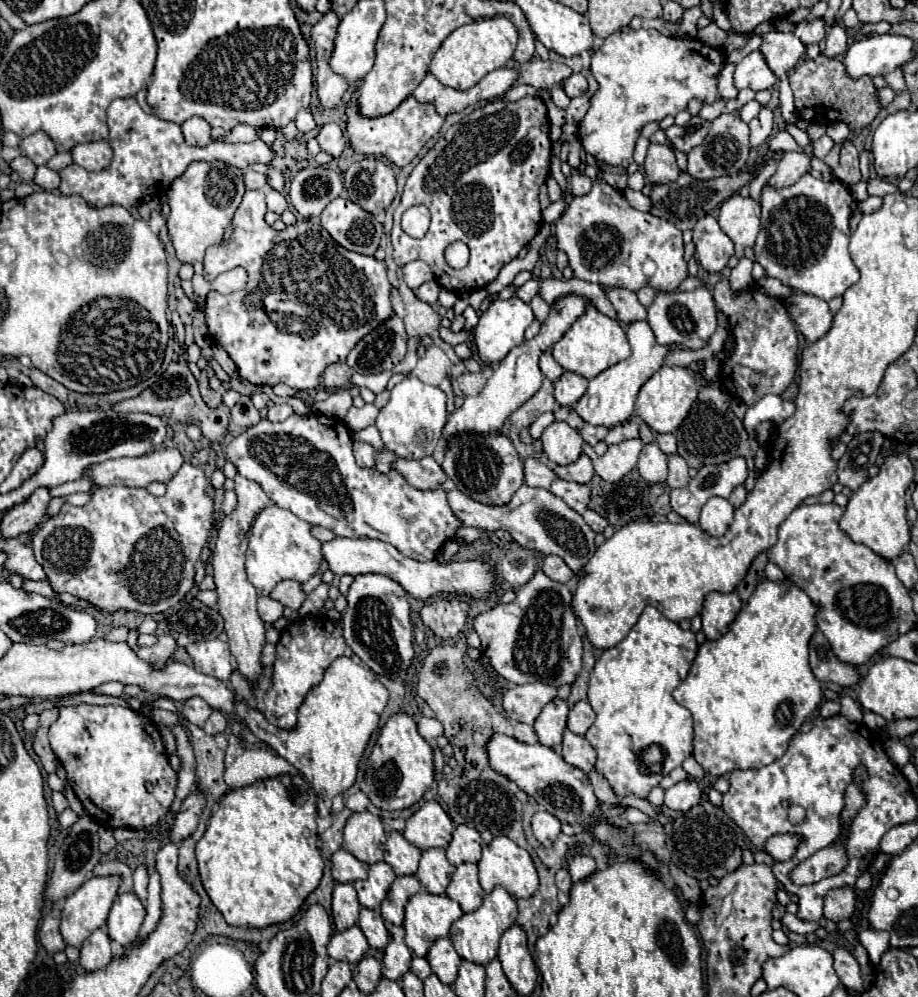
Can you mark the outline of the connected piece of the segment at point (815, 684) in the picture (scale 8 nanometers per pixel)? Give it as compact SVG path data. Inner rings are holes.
M764 579L764 581L758 583L758 587L752 593L752 597L748 599L748 603L742 607L742 611L738 613L736 621L730 625L730 631L726 635L722 635L720 639L716 639L716 641L706 641L698 649L698 657L694 659L688 677L674 689L672 697L682 707L686 707L692 713L692 717L694 717L694 753L692 755L704 767L706 773L710 773L714 777L726 777L728 773L732 773L732 769L760 769L764 765L770 765L772 761L776 761L776 759L780 759L784 755L792 735L802 727L804 719L818 709L818 705L822 701L822 685L812 675L812 669L808 665L808 641L810 641L810 637L812 637L812 633L816 629L814 613L816 613L816 607L808 599L808 595L802 589L798 589L792 581L786 579L786 583L780 585L780 583L772 583L772 581Z

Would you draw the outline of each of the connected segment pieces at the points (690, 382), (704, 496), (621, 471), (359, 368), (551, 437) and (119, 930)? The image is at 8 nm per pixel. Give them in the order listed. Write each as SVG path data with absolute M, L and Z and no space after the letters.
M660 367L640 389L636 401L636 415L654 431L654 433L674 433L684 417L688 415L692 403L698 395L698 381L690 377L686 367Z
M732 459L722 465L706 465L682 489L670 491L670 505L688 523L698 523L700 509L710 497L730 497L736 485L742 485L748 475L744 459Z
M630 439L630 441L622 441L618 445L610 445L604 455L596 455L596 451L586 443L584 453L592 459L594 471L604 481L616 483L636 467L642 447L644 447L644 443L640 439Z
M394 315L382 327L366 335L348 355L346 363L360 375L376 375L392 369L406 355L404 323Z
M552 423L542 433L542 449L556 465L570 465L582 455L584 439L568 423Z
M122 893L116 897L108 915L108 935L120 945L130 945L142 927L146 909L136 893Z

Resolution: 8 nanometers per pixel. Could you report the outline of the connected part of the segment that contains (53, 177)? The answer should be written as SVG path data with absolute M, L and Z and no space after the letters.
M40 165L38 171L36 171L36 177L34 177L34 183L40 185L42 189L46 189L46 191L58 191L60 175L56 171L48 169L46 165Z

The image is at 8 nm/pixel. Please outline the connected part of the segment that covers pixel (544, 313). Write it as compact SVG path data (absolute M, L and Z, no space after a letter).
M536 295L536 297L530 301L530 307L532 307L532 311L534 311L534 315L536 315L538 321L544 321L544 319L548 317L550 305L548 305L540 295Z

